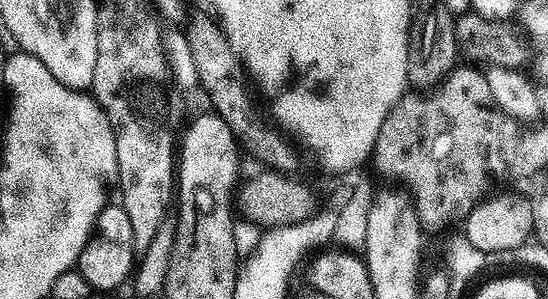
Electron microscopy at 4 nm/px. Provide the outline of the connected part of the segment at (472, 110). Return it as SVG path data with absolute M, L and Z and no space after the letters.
M463 64L452 70L430 92L424 94L419 92L404 93L403 97L397 100L397 104L393 104L393 108L385 116L385 120L377 132L375 149L371 151L370 161L375 162L375 170L381 177L388 178L391 182L400 182L411 193L409 202L415 209L416 217L419 218L419 225L428 231L430 231L429 229L439 230L442 226L449 225L450 222L462 223L467 215L471 213L472 208L488 197L489 191L492 189L492 186L487 182L487 150L483 150L483 146L487 146L487 142L479 142L479 138L483 138L483 106L487 106L487 97L490 95L486 73L474 65Z

